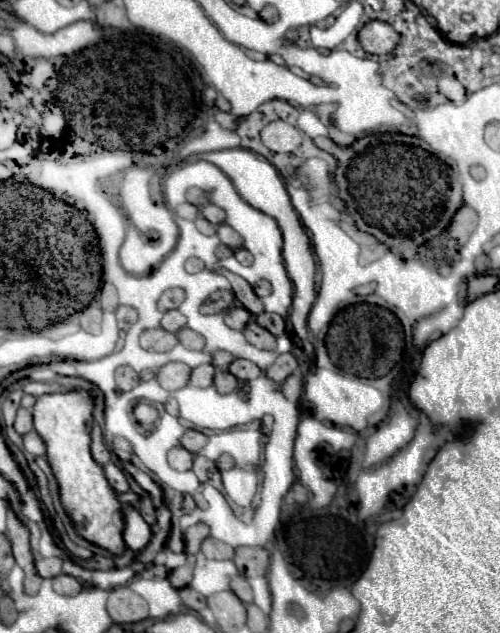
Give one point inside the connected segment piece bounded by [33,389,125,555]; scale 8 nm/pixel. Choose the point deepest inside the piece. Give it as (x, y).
(63, 420)

